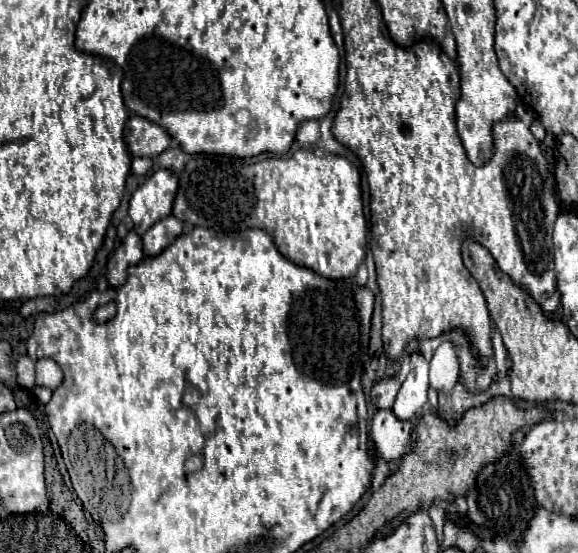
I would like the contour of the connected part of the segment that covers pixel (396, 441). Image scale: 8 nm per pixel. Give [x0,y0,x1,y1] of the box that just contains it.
[370,410,416,460]

